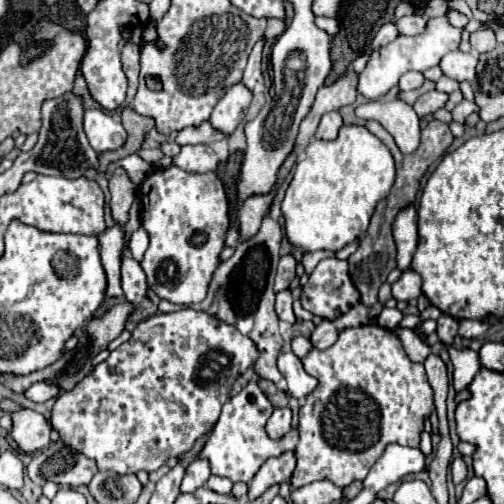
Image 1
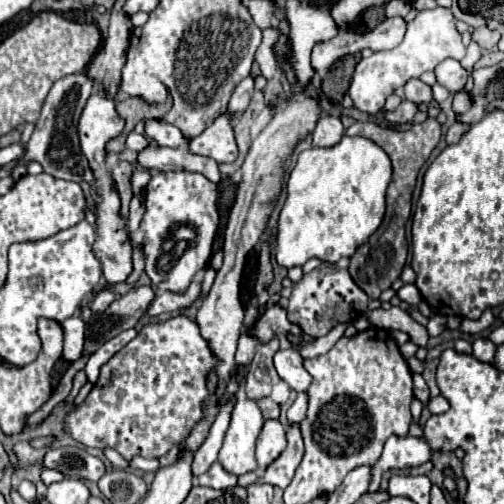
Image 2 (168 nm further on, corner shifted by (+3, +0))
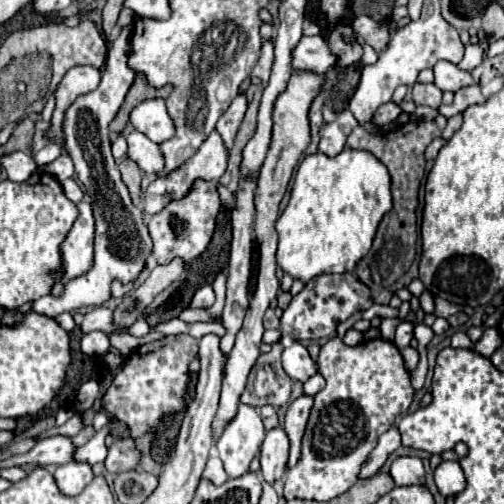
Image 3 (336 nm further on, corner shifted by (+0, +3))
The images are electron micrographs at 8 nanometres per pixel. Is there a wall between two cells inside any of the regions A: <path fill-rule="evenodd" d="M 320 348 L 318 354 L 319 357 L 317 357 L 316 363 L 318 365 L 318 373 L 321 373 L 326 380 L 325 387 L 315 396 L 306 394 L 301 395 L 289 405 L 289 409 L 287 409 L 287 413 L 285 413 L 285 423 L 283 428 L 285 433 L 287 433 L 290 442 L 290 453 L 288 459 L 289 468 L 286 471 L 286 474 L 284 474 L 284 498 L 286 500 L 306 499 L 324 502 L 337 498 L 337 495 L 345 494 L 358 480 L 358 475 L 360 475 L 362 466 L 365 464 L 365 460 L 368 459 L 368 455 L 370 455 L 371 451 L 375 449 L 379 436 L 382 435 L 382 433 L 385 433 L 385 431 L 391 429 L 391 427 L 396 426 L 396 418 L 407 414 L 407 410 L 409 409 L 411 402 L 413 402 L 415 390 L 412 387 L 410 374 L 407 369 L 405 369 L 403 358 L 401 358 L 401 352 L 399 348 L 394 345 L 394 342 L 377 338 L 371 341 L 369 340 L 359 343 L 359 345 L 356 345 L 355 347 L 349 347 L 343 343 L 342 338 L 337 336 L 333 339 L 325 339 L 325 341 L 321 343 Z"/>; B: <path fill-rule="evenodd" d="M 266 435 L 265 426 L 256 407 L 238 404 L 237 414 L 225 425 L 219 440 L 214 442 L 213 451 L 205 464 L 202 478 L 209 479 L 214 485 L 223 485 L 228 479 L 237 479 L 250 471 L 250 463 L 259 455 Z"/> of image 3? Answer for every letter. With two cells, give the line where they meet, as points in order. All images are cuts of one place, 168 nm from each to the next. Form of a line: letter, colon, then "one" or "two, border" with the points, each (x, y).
A: two, border (314, 396), (301, 437), (299, 457), (295, 463), (289, 465)
B: two, border (214, 450), (222, 464), (228, 477)

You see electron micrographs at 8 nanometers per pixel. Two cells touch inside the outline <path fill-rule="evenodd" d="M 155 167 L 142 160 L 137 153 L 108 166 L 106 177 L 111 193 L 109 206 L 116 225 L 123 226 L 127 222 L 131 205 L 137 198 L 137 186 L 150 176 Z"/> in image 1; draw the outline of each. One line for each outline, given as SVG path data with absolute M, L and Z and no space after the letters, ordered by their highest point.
M135 153L117 161L117 163L112 163L109 165L106 170L106 177L110 177L112 172L117 169L117 167L125 169L128 177L131 179L131 182L138 186L140 183L145 181L147 176L150 176L150 173L154 171L156 166L146 162L145 160L142 160L141 156Z
M117 167L108 177L111 201L109 206L116 225L123 226L128 218L131 205L137 198L137 185L131 182L125 169Z

